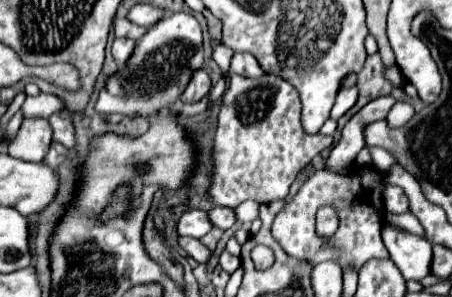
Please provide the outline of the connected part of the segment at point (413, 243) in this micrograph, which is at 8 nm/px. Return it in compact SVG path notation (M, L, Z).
M386 223L382 227L382 239L390 253L390 259L396 263L404 279L416 281L416 277L430 275L432 245L424 237L412 235Z

